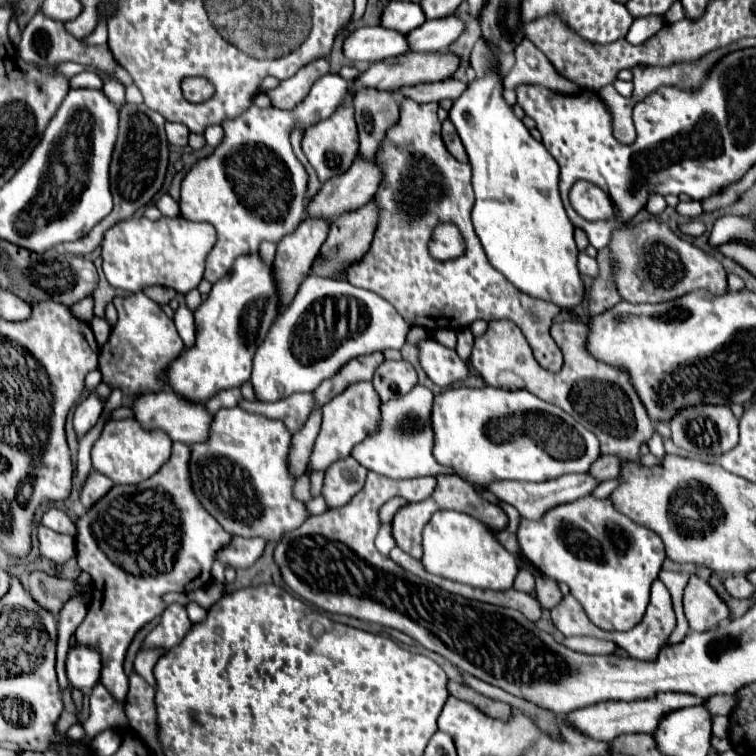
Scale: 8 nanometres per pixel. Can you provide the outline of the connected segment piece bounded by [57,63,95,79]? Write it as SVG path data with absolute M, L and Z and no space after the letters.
M61 63L59 67L57 67L57 73L61 73L63 77L73 77L73 75L77 75L77 73L81 73L83 69L91 69L91 71L95 71L93 67L83 67L83 65L77 65L77 63Z

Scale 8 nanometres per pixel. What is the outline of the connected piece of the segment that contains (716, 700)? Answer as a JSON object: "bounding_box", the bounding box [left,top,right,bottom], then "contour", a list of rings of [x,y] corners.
{"bounding_box":[703,695,735,715],"contour":[[[717,695],[717,697],[709,697],[703,703],[703,707],[709,709],[711,715],[729,715],[733,705],[735,705],[735,695]]]}

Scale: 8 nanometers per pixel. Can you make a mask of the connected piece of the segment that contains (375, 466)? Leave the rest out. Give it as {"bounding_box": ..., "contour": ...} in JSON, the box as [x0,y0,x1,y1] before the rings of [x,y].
{"bounding_box":[353,385,453,479],"contour":[[[425,385],[413,387],[405,397],[387,401],[381,405],[381,429],[377,435],[367,437],[365,441],[353,447],[353,457],[369,471],[391,479],[413,479],[423,475],[439,475],[439,473],[453,473],[451,469],[439,465],[433,459],[433,431],[431,431],[431,405],[433,393]]]}

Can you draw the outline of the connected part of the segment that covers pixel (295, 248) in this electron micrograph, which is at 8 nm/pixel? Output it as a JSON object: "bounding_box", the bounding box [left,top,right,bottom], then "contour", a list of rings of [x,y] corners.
{"bounding_box":[273,219,329,313],"contour":[[[305,219],[295,233],[283,237],[277,245],[277,255],[273,261],[273,277],[277,277],[277,301],[279,301],[279,313],[293,301],[297,287],[301,285],[301,281],[309,275],[311,263],[317,257],[325,237],[327,237],[327,229],[329,223],[321,221],[321,219]]]}

